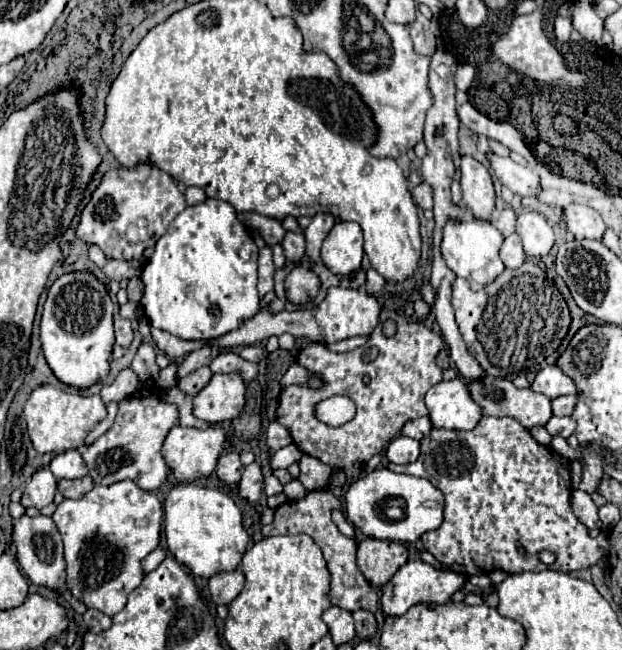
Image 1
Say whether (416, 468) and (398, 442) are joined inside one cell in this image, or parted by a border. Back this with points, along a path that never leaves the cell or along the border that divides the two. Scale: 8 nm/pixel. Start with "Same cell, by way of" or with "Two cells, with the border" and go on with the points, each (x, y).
Two cells, with the border (390, 462), (394, 464), (409, 464), (418, 461), (418, 458), (420, 456)

